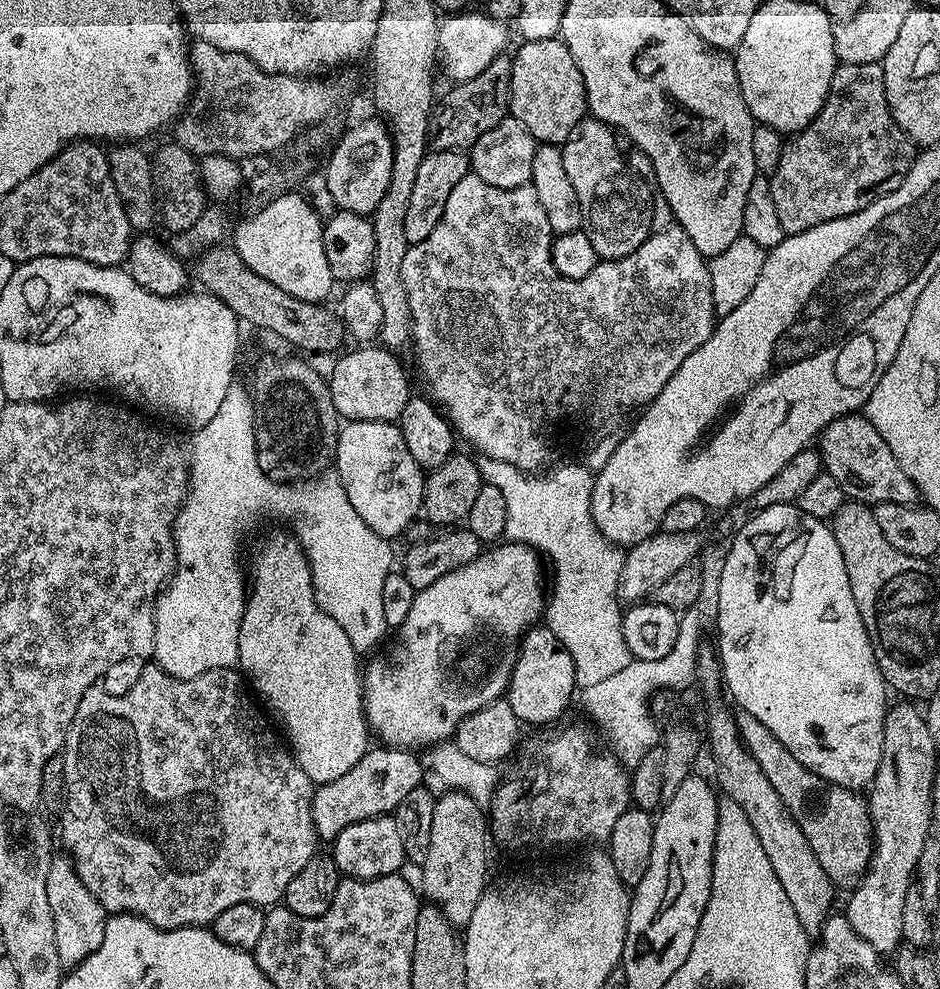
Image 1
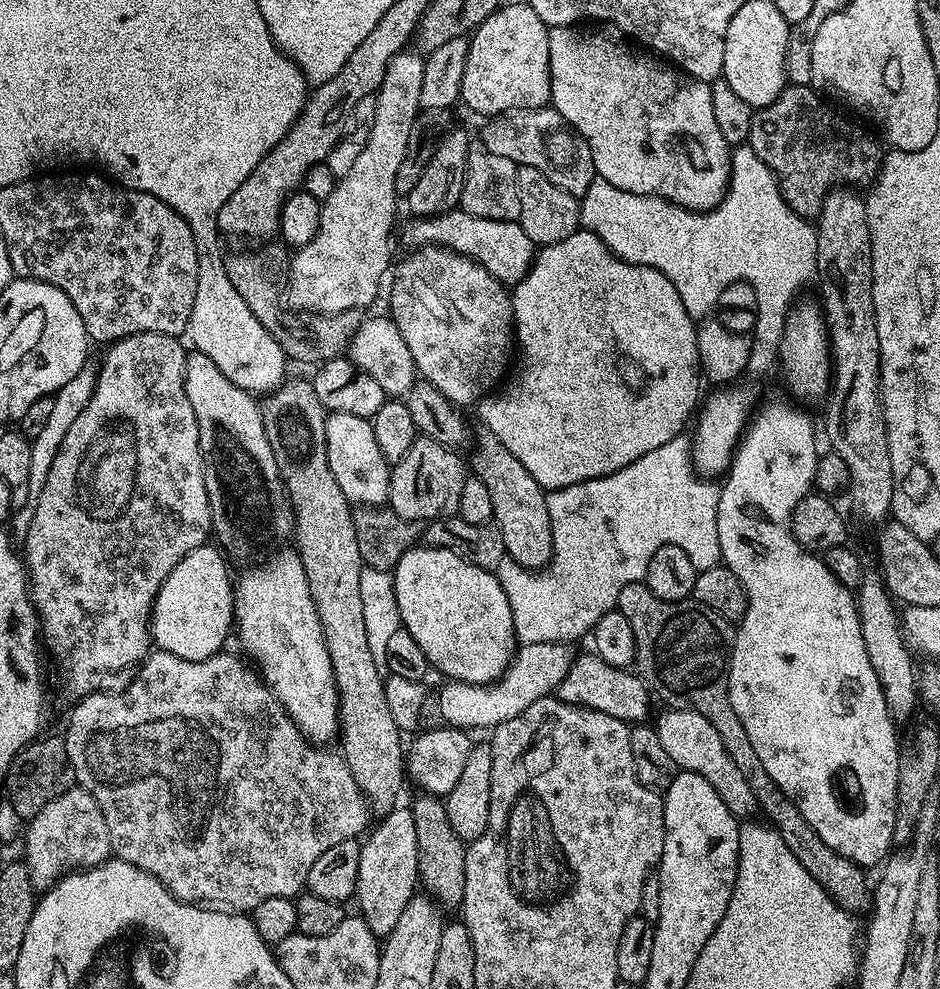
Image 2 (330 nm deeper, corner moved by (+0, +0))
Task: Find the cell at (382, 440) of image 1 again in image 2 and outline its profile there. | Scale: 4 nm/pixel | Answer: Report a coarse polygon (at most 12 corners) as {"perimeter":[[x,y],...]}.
{"perimeter":[[331,413],[326,454],[353,506],[388,499],[392,470],[371,419]]}

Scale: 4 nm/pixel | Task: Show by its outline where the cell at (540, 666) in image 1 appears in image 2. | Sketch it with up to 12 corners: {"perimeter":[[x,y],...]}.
{"perimeter":[[415,546],[392,572],[433,669],[499,680],[518,647],[495,571]]}

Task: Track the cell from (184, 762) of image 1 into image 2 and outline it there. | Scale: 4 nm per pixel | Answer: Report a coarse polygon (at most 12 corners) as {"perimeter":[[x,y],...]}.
{"perimeter":[[153,651],[63,737],[115,859],[295,897],[370,809],[239,655]]}

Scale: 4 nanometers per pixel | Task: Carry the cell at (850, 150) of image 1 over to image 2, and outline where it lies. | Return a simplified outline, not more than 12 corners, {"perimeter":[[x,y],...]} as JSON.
{"perimeter":[[815,87],[752,113],[747,147],[790,210],[871,185],[881,141]]}

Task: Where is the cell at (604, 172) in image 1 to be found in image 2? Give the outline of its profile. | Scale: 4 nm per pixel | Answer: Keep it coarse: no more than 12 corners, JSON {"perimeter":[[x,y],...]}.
{"perimeter":[[551,106],[502,112],[483,148],[577,198],[590,146]]}

